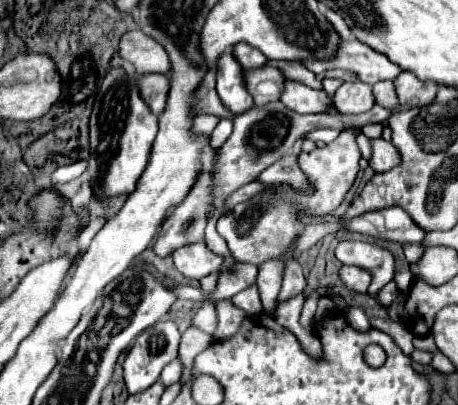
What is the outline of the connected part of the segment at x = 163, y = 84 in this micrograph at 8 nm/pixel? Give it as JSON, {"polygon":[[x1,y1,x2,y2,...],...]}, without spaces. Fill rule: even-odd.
{"polygon":[[142,74,138,76,138,88,140,96,144,96,144,102,150,106,154,114,160,114,166,108,166,98,170,90,170,82,162,74]]}

